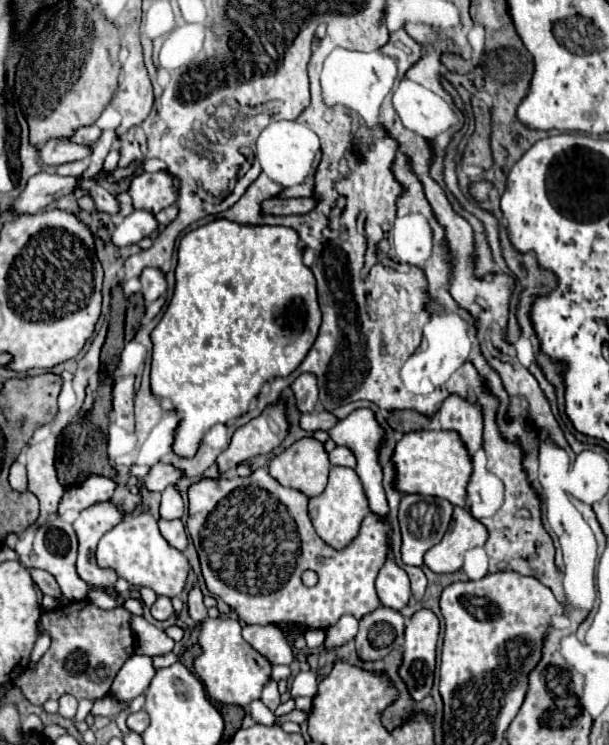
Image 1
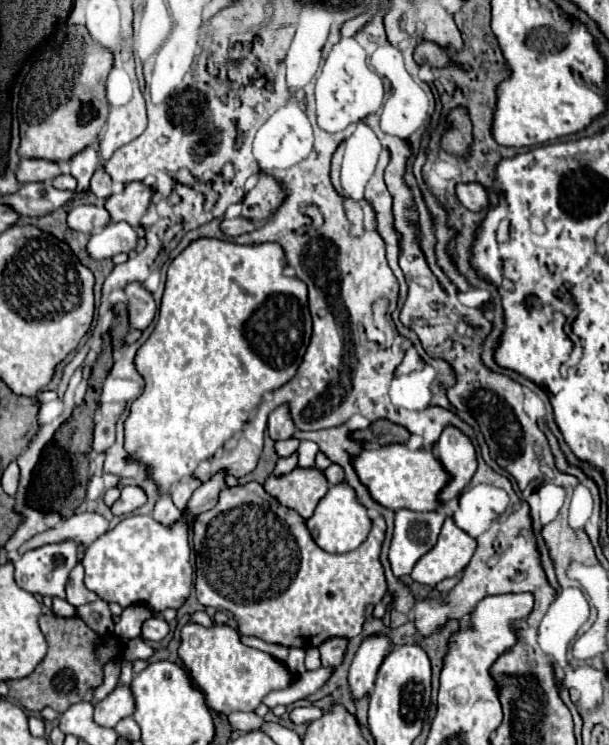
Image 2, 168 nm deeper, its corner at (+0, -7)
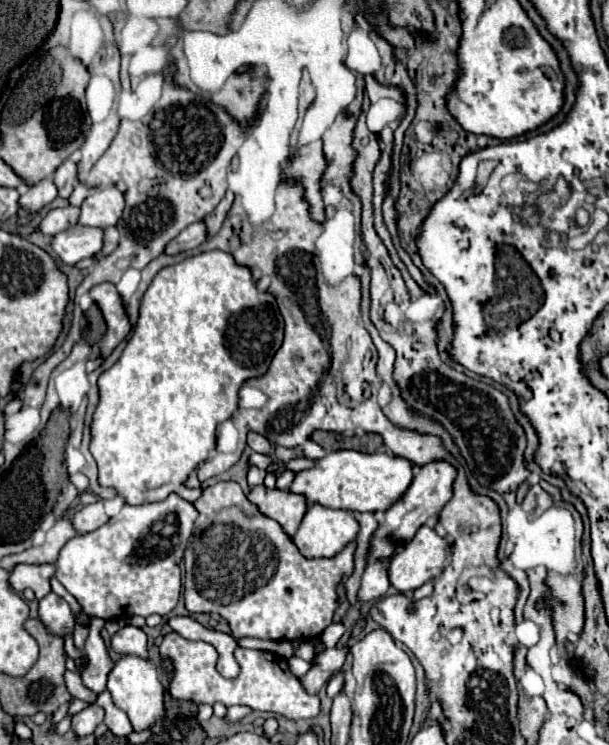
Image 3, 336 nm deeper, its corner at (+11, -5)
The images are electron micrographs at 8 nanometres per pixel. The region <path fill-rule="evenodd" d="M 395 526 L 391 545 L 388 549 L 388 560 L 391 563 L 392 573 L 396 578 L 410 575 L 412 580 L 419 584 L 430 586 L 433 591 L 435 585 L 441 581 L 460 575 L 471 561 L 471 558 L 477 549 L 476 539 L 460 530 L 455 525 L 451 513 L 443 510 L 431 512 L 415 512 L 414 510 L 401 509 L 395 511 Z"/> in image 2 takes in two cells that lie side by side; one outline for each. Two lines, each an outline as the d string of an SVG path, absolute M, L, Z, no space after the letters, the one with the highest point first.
M395 511L395 526L388 560L396 578L410 575L417 560L427 554L437 543L447 512Z
M447 513L437 543L417 560L410 577L433 591L441 581L460 575L475 549L476 539L457 528L451 513Z

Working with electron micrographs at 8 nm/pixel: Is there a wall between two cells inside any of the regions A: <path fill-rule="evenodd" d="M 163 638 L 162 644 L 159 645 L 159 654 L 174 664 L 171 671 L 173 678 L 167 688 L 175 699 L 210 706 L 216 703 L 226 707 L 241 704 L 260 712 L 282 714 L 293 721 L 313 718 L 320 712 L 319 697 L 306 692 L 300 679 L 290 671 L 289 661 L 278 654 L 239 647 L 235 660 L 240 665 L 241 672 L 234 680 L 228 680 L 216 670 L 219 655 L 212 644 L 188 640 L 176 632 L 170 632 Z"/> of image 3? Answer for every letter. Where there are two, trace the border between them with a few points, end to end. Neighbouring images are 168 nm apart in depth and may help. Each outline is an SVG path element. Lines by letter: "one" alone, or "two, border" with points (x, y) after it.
A: one

